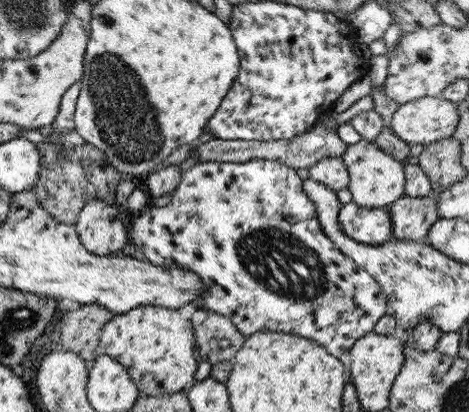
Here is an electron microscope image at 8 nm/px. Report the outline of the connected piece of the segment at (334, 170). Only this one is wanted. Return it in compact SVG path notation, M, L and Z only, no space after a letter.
M328 156L308 168L309 179L329 188L333 192L345 189L349 182L347 169L337 156Z

